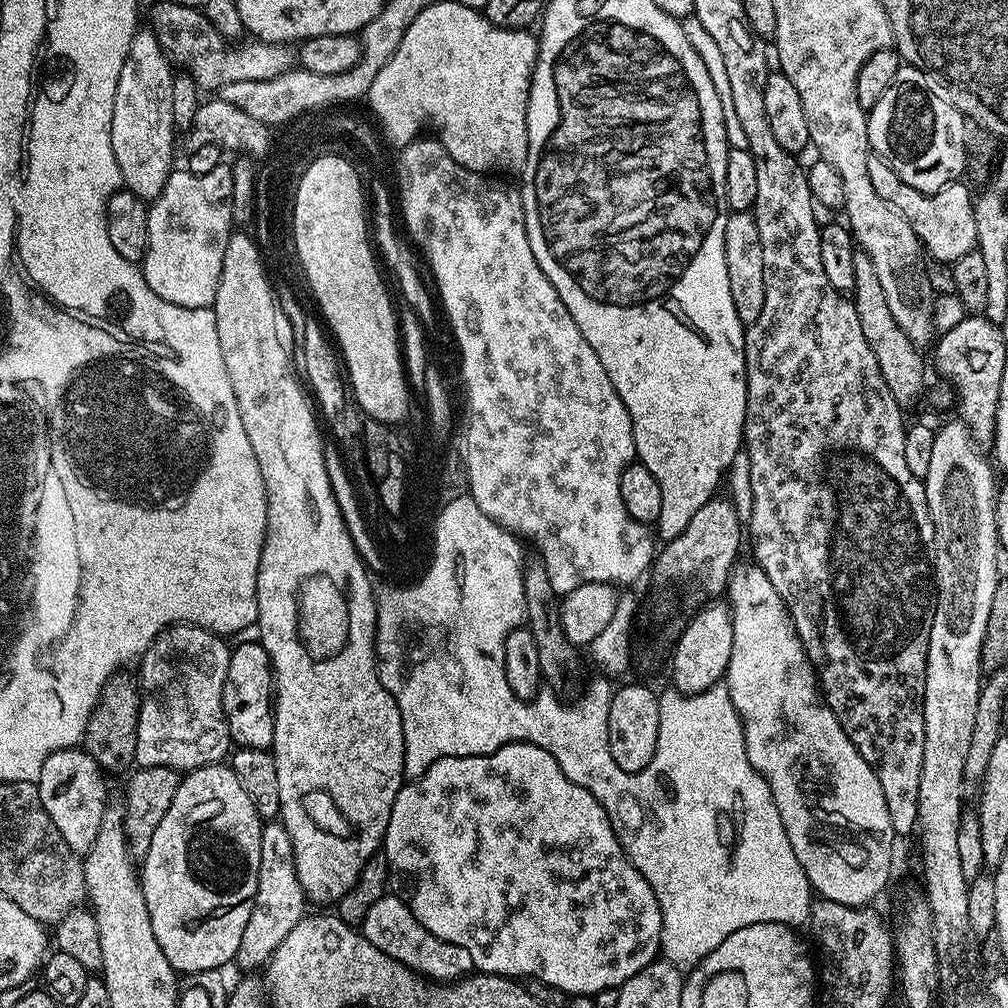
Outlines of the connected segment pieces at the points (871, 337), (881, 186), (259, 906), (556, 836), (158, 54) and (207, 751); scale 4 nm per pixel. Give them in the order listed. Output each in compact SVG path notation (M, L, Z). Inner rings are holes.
M863 252L854 254L854 303L858 310L858 318L862 322L862 334L866 334L866 342L870 342L870 350L874 350L874 358L878 358L878 370L882 370L882 378L886 378L886 386L890 386L890 394L894 398L908 390L910 394L918 394L916 388L926 388L924 378L924 360L920 357L921 349L894 322L894 314L890 314L890 306L886 303L886 294L874 271L874 262Z
M869 155L868 165L870 183L874 190L878 190L880 197L890 202L890 206L894 206L894 210L898 210L898 214L902 214L906 222L910 222L914 234L932 260L953 265L958 258L977 251L978 230L974 226L974 192L971 192L964 182L947 184L937 192L919 192L914 190L914 186L906 186L906 182L902 182L902 178L898 178L892 167L884 163L879 156Z
M265 823L262 830L262 862L258 862L258 890L254 894L254 910L250 910L250 922L246 922L235 963L241 964L244 970L263 969L274 950L282 946L282 938L286 938L286 934L290 934L290 930L294 930L294 926L298 926L298 922L306 915L304 904L306 905L306 897L302 882L298 882L298 870L294 866L294 842L290 842L290 834L286 834L284 823Z
M507 744L498 750L494 750L494 754L486 754L485 756L451 756L450 758L438 758L417 780L404 783L398 790L398 798L394 798L394 806L390 810L390 822L386 826L382 855L388 863L388 879L390 881L391 891L407 904L408 909L414 914L414 918L418 918L418 922L422 926L426 926L426 930L430 930L430 934L434 934L446 942L454 942L454 946L462 946L464 949L470 950L472 967L481 972L489 972L490 974L510 976L513 978L541 980L550 986L558 986L558 990L568 993L569 997L595 997L596 993L605 992L607 988L615 988L617 990L621 988L630 978L634 978L634 974L638 974L638 970L642 970L647 964L651 964L653 960L657 959L658 953L660 952L662 910L658 906L658 898L654 894L650 882L646 882L643 874L628 860L628 856L622 850L622 846L614 834L610 818L606 814L606 810L602 810L598 798L594 798L594 794L590 794L590 790L586 790L582 786L570 782L570 778L566 778L566 774L562 774L562 766L560 763L558 763L549 752L542 750L542 746L534 746L533 744Z
M138 30L130 42L122 74L114 94L114 118L110 122L110 146L118 158L123 187L140 200L150 202L162 194L166 178L174 171L172 164L172 80L174 68L151 30Z
M173 624L154 638L139 661L141 702L135 759L139 767L162 766L187 774L207 764L219 764L229 755L233 743L222 694L231 657L232 648L225 637L196 624Z

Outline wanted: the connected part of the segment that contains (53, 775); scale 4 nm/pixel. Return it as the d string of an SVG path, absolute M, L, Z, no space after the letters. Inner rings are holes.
M79 747L58 750L54 754L50 754L50 758L46 758L46 762L42 762L42 774L38 781L42 806L46 806L46 814L50 814L50 822L54 822L54 826L58 826L58 834L62 834L62 838L66 842L66 846L70 846L70 850L81 854L86 853L90 850L90 846L94 846L94 842L98 838L98 830L104 821L104 809L110 803L104 779L106 779L105 773L96 763L96 759Z

